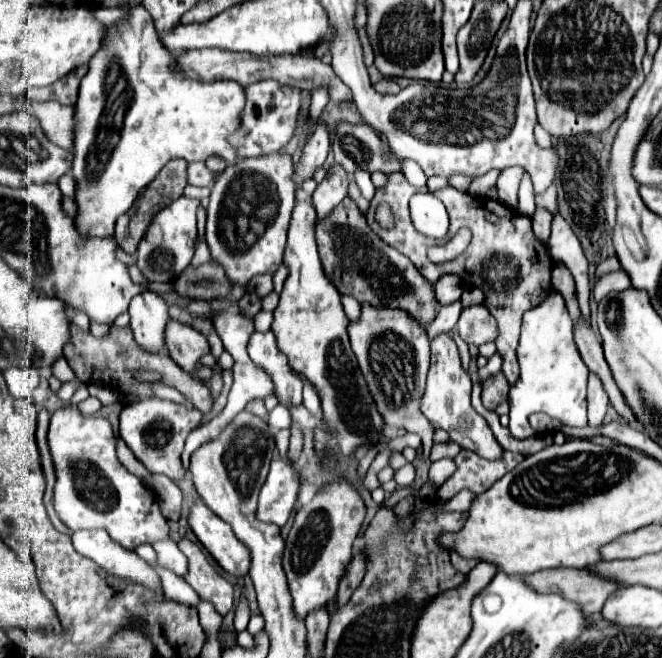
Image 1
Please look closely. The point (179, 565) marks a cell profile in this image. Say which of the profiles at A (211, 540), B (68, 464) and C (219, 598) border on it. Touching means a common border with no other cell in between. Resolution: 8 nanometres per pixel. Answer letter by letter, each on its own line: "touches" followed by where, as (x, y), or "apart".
A: apart
B: touches (160, 539)
C: touches (184, 556)

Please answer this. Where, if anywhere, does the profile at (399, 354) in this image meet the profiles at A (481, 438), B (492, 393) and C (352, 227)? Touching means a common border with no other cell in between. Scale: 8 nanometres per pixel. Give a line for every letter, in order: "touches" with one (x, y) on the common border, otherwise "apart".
A: touches (425, 384)
B: apart
C: touches (396, 308)

